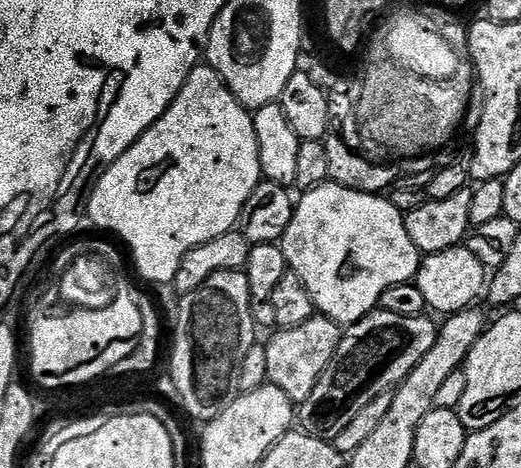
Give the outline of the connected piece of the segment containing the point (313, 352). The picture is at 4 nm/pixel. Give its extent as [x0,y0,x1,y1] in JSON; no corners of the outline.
[265,315,343,403]

